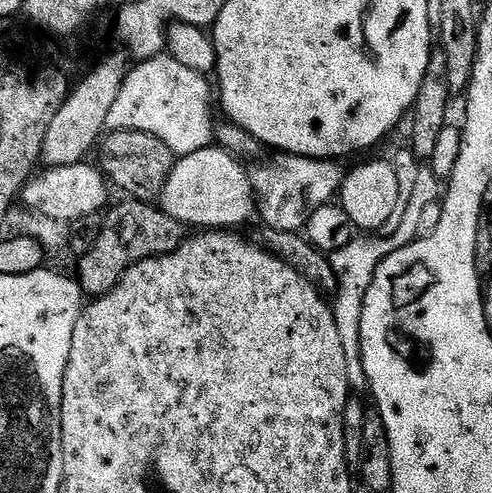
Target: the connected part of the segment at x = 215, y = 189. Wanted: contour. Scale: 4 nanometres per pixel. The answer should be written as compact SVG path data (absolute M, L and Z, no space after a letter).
M210 144L199 152L180 155L174 161L171 176L161 193L161 209L167 212L167 216L183 223L186 228L241 228L237 226L243 225L255 214L250 171L241 166L244 166L242 159L233 157L216 144Z

